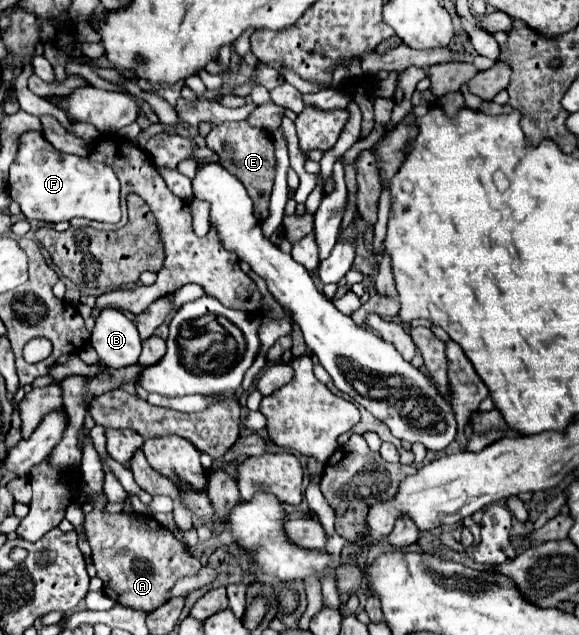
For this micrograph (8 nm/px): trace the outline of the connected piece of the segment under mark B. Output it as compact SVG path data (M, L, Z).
M104 308L98 314L90 342L100 362L110 368L136 364L142 350L142 340L134 322L116 308Z

